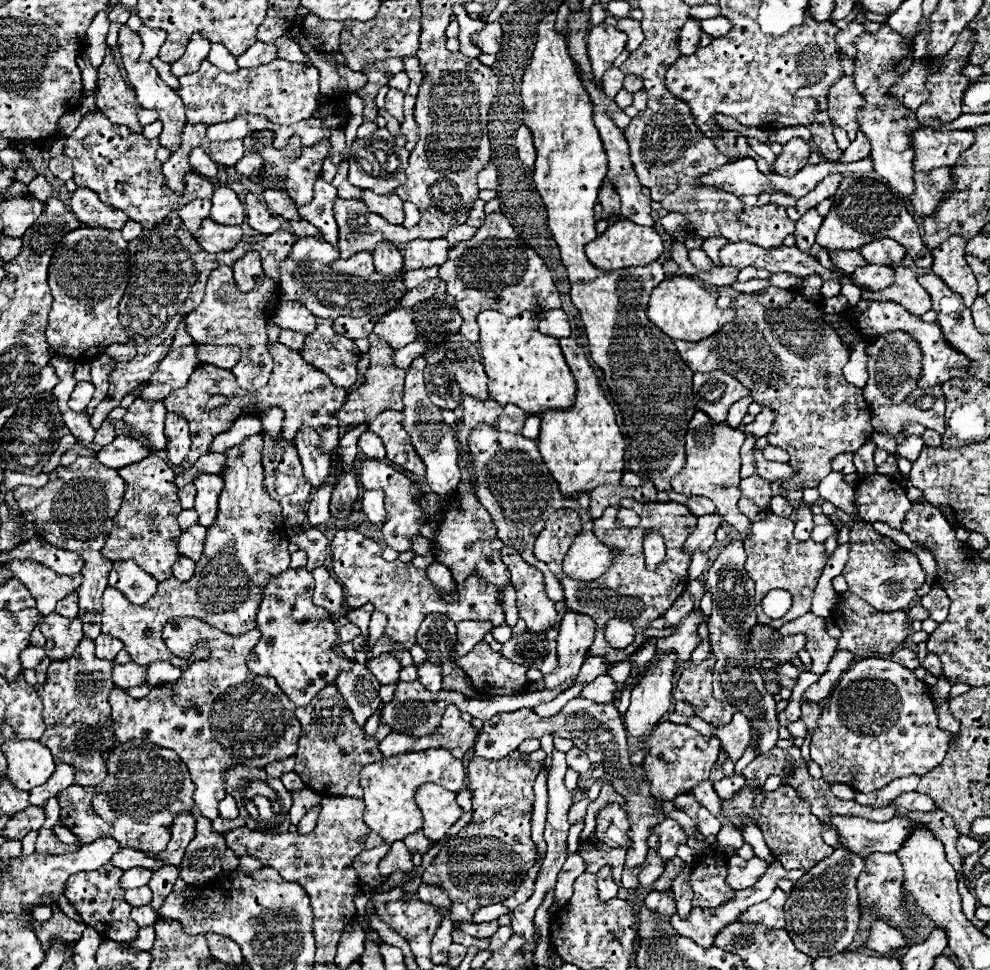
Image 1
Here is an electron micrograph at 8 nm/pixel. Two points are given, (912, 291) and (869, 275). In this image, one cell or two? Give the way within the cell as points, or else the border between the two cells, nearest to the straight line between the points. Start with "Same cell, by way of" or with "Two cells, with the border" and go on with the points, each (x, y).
Two cells, with the border (863, 291), (880, 291), (884, 288), (887, 288), (887, 285), (890, 285), (893, 282), (893, 267)

